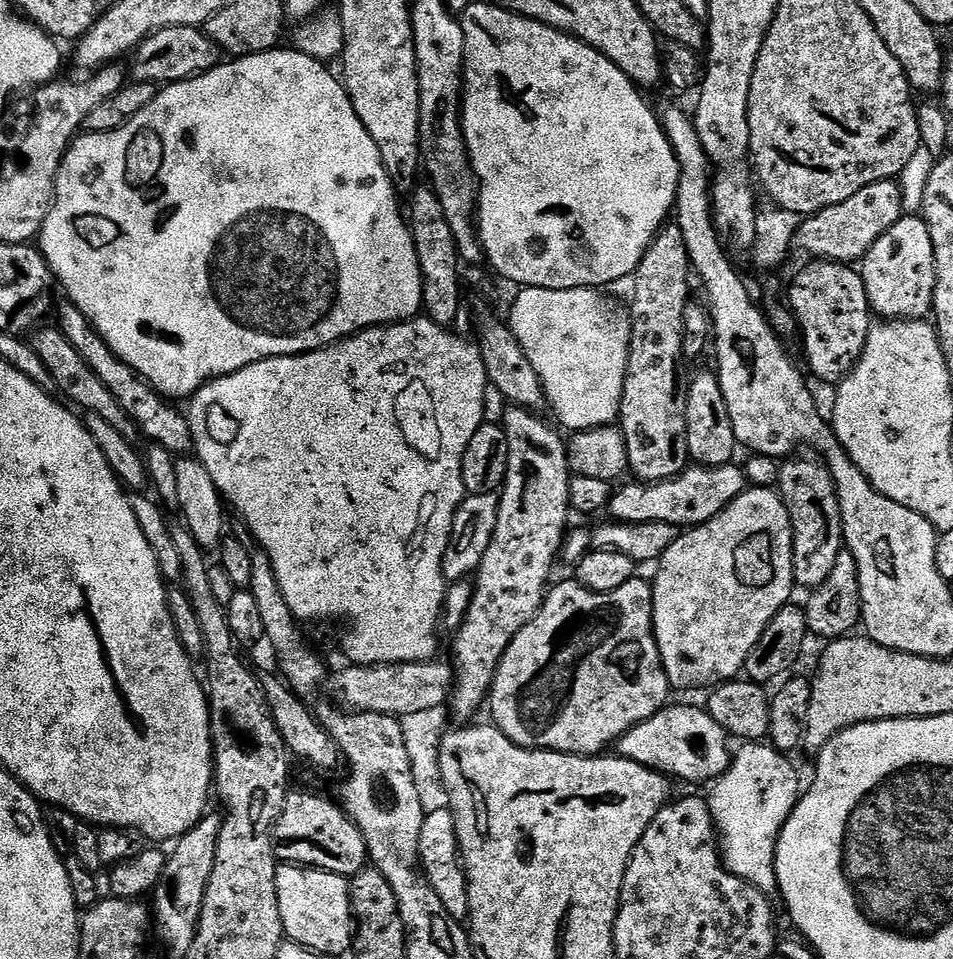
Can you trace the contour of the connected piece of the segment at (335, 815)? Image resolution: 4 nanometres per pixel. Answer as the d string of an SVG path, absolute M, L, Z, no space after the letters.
M289 791L284 800L284 809L276 823L276 829L272 832L272 849L277 861L286 864L298 864L305 868L321 868L327 872L333 872L339 876L353 877L362 871L369 863L368 847L364 836L358 830L358 826L345 814L335 799L327 800L316 792Z

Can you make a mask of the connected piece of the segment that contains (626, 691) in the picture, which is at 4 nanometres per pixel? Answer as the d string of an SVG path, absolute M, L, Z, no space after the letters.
M568 578L565 584L560 584L551 589L544 597L544 605L540 607L540 613L528 623L525 628L510 642L506 654L496 667L496 677L492 683L490 693L490 708L492 704L492 716L497 728L516 743L519 748L531 748L545 752L570 752L573 756L599 756L605 750L615 745L634 726L646 722L661 708L669 703L668 692L670 685L666 678L664 663L660 657L660 651L656 645L656 631L652 628L652 585L646 579L634 578L618 590L609 592L595 592L589 588L583 588L575 579Z

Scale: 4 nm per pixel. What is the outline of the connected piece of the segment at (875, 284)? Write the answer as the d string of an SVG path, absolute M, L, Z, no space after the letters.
M905 214L901 216L898 222L894 222L894 226L890 226L890 230L886 230L886 234L882 234L882 238L878 238L878 242L874 242L872 249L865 254L862 263L859 265L858 271L862 278L862 282L866 286L868 306L877 317L883 318L884 320L923 320L931 313L932 299L934 298L934 282L936 281L934 242L930 242L930 230L926 226L926 222L919 215Z

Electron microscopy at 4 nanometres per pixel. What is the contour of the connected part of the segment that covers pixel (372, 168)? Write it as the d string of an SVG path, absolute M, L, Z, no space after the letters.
M295 50L280 51L253 52L251 56L232 58L227 62L220 63L217 68L210 69L209 72L203 72L200 76L192 76L189 80L179 80L176 84L163 85L157 91L154 102L150 102L150 106L146 106L146 110L138 110L138 114L134 114L134 118L130 118L130 122L126 122L126 126L109 132L90 132L77 135L68 151L64 153L60 172L56 176L56 198L52 201L52 209L48 212L46 222L38 237L39 250L46 258L48 269L52 271L55 283L59 287L61 284L65 294L68 295L65 297L71 304L78 306L78 310L82 310L82 314L86 314L86 318L90 318L90 322L98 330L98 334L102 334L106 346L110 346L110 350L114 350L114 354L118 354L118 358L122 358L122 362L126 362L126 366L130 366L139 376L144 377L155 392L160 392L173 402L181 402L180 400L184 399L187 401L195 396L196 391L204 387L208 381L217 380L219 376L228 376L259 360L269 360L275 356L301 356L303 352L316 352L320 348L329 348L330 345L345 340L348 336L355 336L357 332L363 332L365 328L398 324L402 320L419 317L424 306L422 298L424 279L418 266L418 254L412 241L411 227L406 223L402 204L400 208L399 202L396 201L398 193L386 174L382 154L378 154L378 146L374 146L374 138L370 138L366 126L362 126L358 114L354 114L354 106L350 102L347 90L344 89L343 83L337 77L335 80L324 69L327 67L321 61Z

